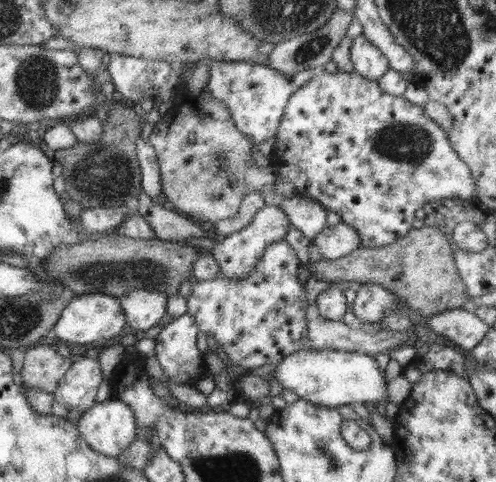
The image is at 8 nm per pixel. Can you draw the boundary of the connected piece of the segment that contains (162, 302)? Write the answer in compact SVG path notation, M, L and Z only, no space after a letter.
M136 288L117 299L124 309L126 324L136 331L146 331L164 318L169 296L162 292Z

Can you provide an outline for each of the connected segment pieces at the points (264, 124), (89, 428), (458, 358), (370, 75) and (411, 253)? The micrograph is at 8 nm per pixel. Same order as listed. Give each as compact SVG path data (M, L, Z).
M210 61L208 66L211 96L228 105L236 127L256 146L276 134L290 96L316 73L316 70L306 70L294 76L285 76L268 65L251 62Z
M116 398L92 405L78 418L76 426L92 449L109 457L117 457L137 438L134 411Z
M434 341L428 345L429 350L422 357L412 360L407 366L403 366L402 373L411 384L414 384L419 376L430 372L431 370L450 370L468 381L468 373L466 373L465 364L468 359L464 357L458 350L446 344L438 344Z
M363 35L353 40L350 57L353 71L363 78L378 81L389 70L389 61L386 56Z
M412 227L392 244L376 249L360 247L334 260L322 258L315 263L308 263L308 270L318 280L330 284L348 280L382 286L402 300L410 311L420 310L426 317L445 310L463 308L462 304L468 305L473 301L458 272L447 236L436 227Z

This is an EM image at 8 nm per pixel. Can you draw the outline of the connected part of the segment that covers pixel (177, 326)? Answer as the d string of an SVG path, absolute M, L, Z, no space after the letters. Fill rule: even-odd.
M186 312L166 324L155 338L155 357L162 372L178 384L194 386L202 374L209 375L204 353L196 345L198 328Z

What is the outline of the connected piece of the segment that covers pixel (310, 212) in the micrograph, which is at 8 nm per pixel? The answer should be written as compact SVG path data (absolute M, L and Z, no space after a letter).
M265 188L258 190L258 193L263 192L266 192L266 204L280 205L282 211L290 219L290 224L300 230L310 242L327 225L326 208L322 207L313 198L303 197L298 194L295 194L292 198L280 198L278 194L267 191Z

